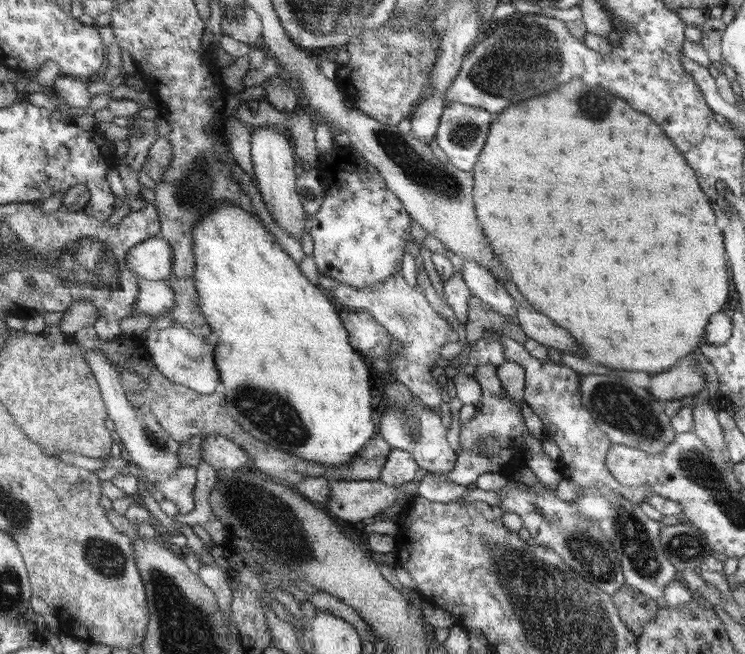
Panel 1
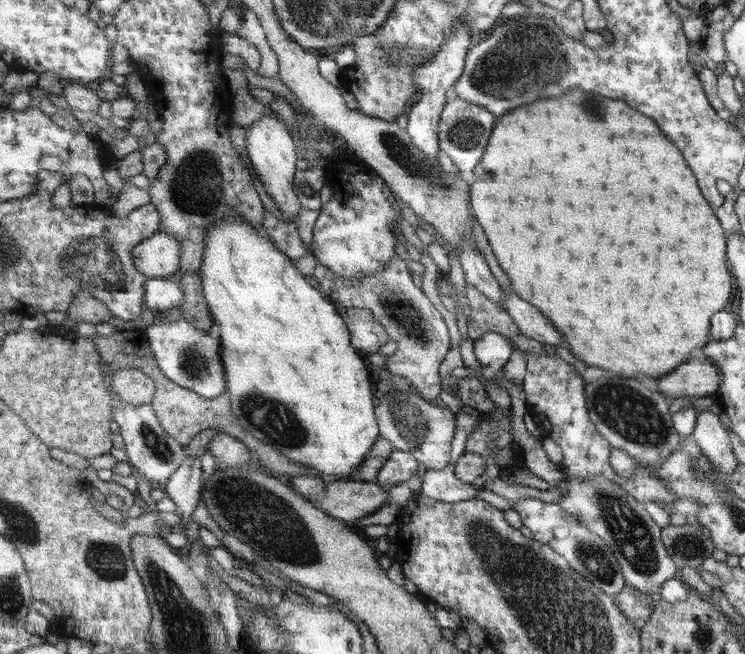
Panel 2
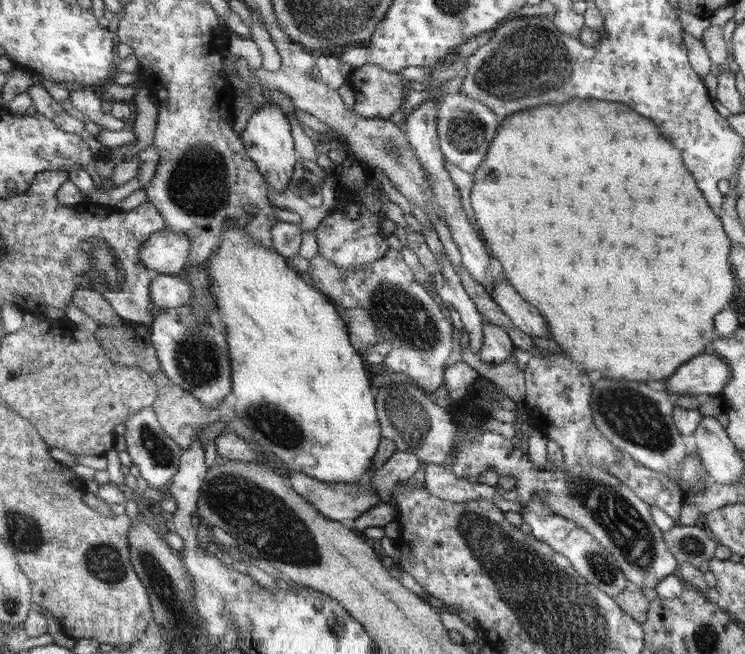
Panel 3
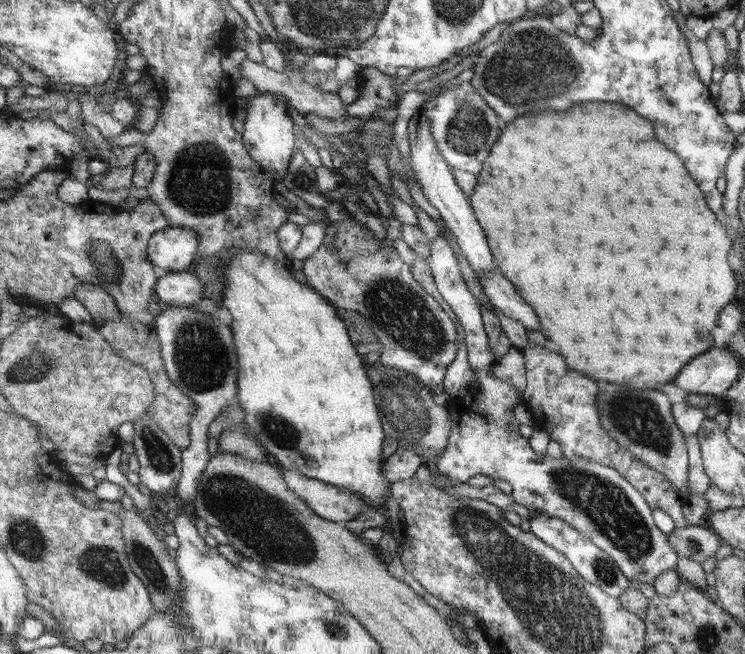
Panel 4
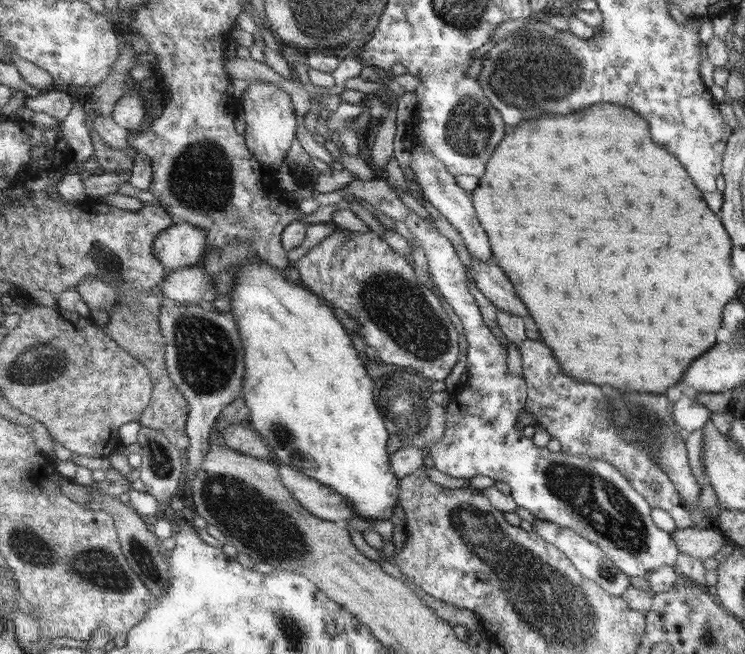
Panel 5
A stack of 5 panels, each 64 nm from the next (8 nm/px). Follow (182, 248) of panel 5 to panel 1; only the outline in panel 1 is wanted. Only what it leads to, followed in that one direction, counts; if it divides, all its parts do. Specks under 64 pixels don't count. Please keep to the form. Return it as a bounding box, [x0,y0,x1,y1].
[127,237,175,281]

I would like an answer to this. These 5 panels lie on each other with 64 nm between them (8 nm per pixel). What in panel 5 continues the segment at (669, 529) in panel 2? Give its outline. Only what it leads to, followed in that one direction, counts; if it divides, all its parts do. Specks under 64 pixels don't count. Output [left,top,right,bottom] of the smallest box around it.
[673,526,729,561]

